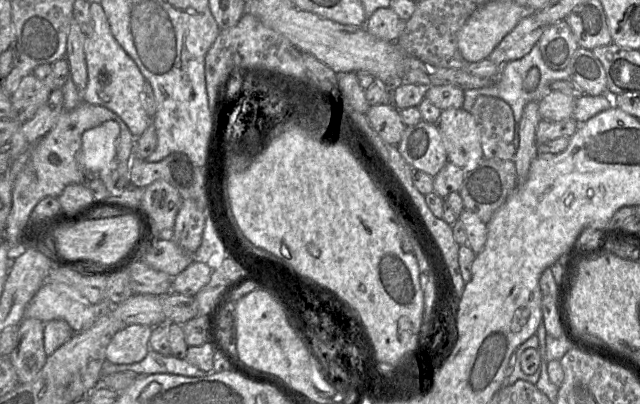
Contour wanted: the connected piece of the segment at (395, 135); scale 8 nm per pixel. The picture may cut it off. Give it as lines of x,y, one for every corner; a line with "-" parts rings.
393,104
371,106
366,113
370,126
387,143
397,146
406,128

